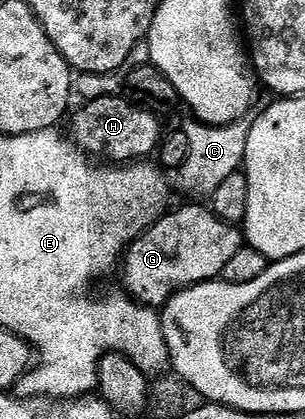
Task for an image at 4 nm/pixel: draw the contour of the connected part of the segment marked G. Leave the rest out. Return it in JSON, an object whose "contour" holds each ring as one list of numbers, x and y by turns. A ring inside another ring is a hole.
{"contour":[[210,206,168,210,127,246,121,260,122,290,145,307,162,309,178,291,218,280,225,264,243,246,244,232,234,223,221,221,221,217,211,212]]}

